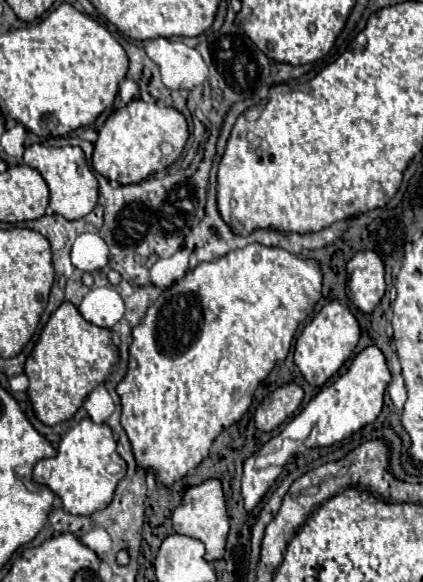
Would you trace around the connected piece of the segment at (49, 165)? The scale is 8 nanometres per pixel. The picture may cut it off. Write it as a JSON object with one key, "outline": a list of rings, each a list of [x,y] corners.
{"outline":[[[30,145],[24,153],[24,163],[36,169],[50,187],[50,209],[64,219],[80,219],[88,215],[98,201],[98,181],[88,169],[84,151],[80,147],[46,147]]]}

